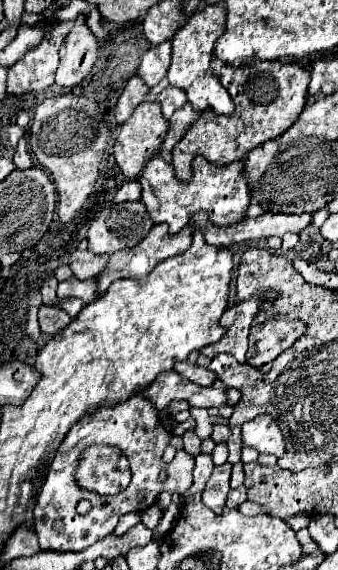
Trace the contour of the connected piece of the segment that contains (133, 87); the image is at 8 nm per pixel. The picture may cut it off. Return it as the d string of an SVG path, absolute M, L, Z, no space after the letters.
M133 76L127 82L127 86L125 86L125 90L123 90L123 94L115 106L115 120L119 124L123 124L133 114L133 110L145 100L147 92L149 92L149 88L143 84L143 80L139 76Z

